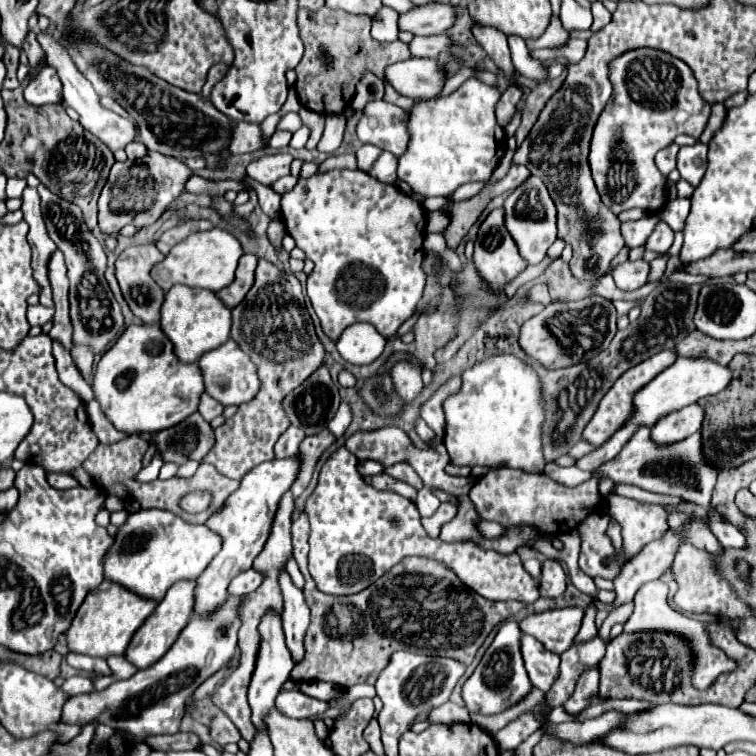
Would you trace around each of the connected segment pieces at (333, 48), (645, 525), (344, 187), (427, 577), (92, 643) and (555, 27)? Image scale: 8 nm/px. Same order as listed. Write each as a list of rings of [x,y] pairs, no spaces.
[[[322,7],[318,11],[300,9],[298,11],[298,27],[300,37],[304,41],[304,57],[296,67],[298,81],[296,93],[302,107],[308,107],[320,115],[342,113],[352,97],[356,83],[364,69],[370,69],[378,77],[384,77],[384,67],[396,61],[410,59],[408,45],[402,41],[394,43],[378,43],[370,37],[370,21],[364,15],[350,15],[340,9]]]
[[[608,497],[608,499],[602,501],[602,509],[604,509],[610,517],[614,517],[614,519],[620,523],[620,527],[622,527],[622,555],[620,555],[620,553],[614,553],[610,565],[608,565],[608,567],[604,569],[604,573],[602,573],[604,579],[614,581],[614,579],[620,575],[620,569],[622,569],[628,561],[632,561],[632,559],[642,551],[642,547],[644,547],[646,543],[650,543],[650,541],[654,541],[654,539],[660,539],[660,537],[668,531],[666,523],[664,523],[664,511],[666,511],[666,509],[660,507],[660,505],[654,505],[654,503],[640,503],[640,501],[628,499],[628,497]]]
[[[332,169],[332,171],[324,171],[324,173],[316,173],[308,179],[298,179],[296,187],[292,191],[288,191],[288,195],[282,197],[280,201],[280,215],[282,215],[282,221],[286,225],[286,231],[294,237],[296,241],[296,247],[300,247],[306,257],[310,261],[314,261],[314,271],[312,275],[308,277],[308,297],[312,301],[312,307],[320,319],[320,325],[322,325],[322,331],[332,339],[332,341],[338,341],[338,337],[342,335],[342,331],[352,325],[352,323],[358,323],[358,321],[366,321],[366,323],[372,323],[380,335],[384,335],[386,339],[394,337],[398,327],[414,313],[416,309],[416,303],[420,301],[420,295],[424,291],[424,271],[422,271],[422,259],[424,259],[424,249],[422,249],[422,241],[424,241],[424,225],[426,225],[426,219],[424,219],[424,209],[420,203],[416,203],[414,199],[410,199],[408,195],[404,195],[396,185],[388,185],[388,183],[382,183],[374,177],[370,177],[368,173],[356,169],[356,171],[350,171],[350,169]]]
[[[302,511],[300,517],[292,523],[292,545],[294,545],[294,559],[296,563],[300,563],[300,571],[306,577],[304,597],[312,611],[312,623],[308,627],[308,635],[304,643],[306,657],[292,669],[294,681],[330,681],[346,689],[350,689],[356,683],[374,683],[384,663],[388,663],[390,653],[398,649],[406,649],[406,645],[410,651],[416,651],[416,653],[454,657],[470,665],[478,647],[484,643],[490,631],[498,623],[506,621],[510,615],[516,615],[520,609],[524,609],[524,603],[520,601],[488,601],[480,597],[476,591],[466,587],[454,575],[454,571],[448,569],[444,563],[438,563],[426,557],[402,559],[394,569],[384,573],[376,583],[372,583],[368,589],[356,595],[332,597],[332,595],[320,593],[316,589],[314,579],[308,573],[308,533],[310,533],[310,523],[306,513]]]
[[[104,579],[96,591],[90,591],[76,613],[72,627],[66,633],[68,647],[74,653],[90,655],[90,657],[108,657],[108,655],[124,655],[132,635],[140,629],[140,625],[146,621],[146,617],[156,609],[154,599],[140,597],[126,587]]]
[[[552,17],[548,29],[538,39],[528,39],[528,49],[542,49],[542,47],[560,47],[569,39],[569,33],[560,23],[560,17]]]

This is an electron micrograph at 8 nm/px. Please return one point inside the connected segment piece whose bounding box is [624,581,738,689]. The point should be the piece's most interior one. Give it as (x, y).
(651, 610)

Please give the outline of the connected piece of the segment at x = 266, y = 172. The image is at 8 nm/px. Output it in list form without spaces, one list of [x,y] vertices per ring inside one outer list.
[[[276,153],[276,155],[264,155],[260,159],[254,159],[248,167],[246,173],[260,181],[262,185],[272,185],[276,179],[290,175],[290,163],[294,157],[290,153]]]

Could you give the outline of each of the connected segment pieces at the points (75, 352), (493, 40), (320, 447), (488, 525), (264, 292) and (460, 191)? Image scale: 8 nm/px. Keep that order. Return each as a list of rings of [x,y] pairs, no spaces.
[[[74,345],[72,347],[72,361],[78,367],[80,375],[92,385],[92,363],[94,363],[94,351],[88,345]]]
[[[472,25],[472,35],[486,49],[486,53],[494,59],[494,63],[500,69],[504,69],[504,73],[510,77],[514,73],[514,65],[510,61],[510,49],[506,43],[506,35],[498,31],[496,27],[484,27],[484,25]]]
[[[324,429],[316,435],[310,435],[304,439],[304,443],[300,445],[298,449],[298,457],[300,457],[300,473],[298,473],[298,479],[294,481],[292,485],[292,497],[294,501],[300,497],[300,493],[308,487],[310,479],[312,479],[312,473],[314,473],[314,465],[316,461],[320,459],[320,455],[334,443],[334,435]]]
[[[480,521],[480,531],[486,535],[486,537],[500,537],[504,533],[504,527],[500,527],[498,523],[492,523],[492,521]]]
[[[264,259],[256,269],[256,281],[246,299],[232,309],[230,337],[240,343],[242,351],[246,351],[258,365],[262,389],[256,399],[240,405],[236,415],[216,429],[216,447],[204,457],[204,463],[208,461],[222,475],[242,481],[250,469],[274,459],[274,443],[290,427],[282,401],[322,365],[324,347],[318,341],[312,319],[306,311],[298,279],[292,273],[282,273]]]
[[[464,183],[462,187],[458,187],[452,195],[448,195],[446,199],[450,201],[464,201],[464,199],[470,199],[472,195],[480,193],[480,189],[484,187],[484,183]]]

